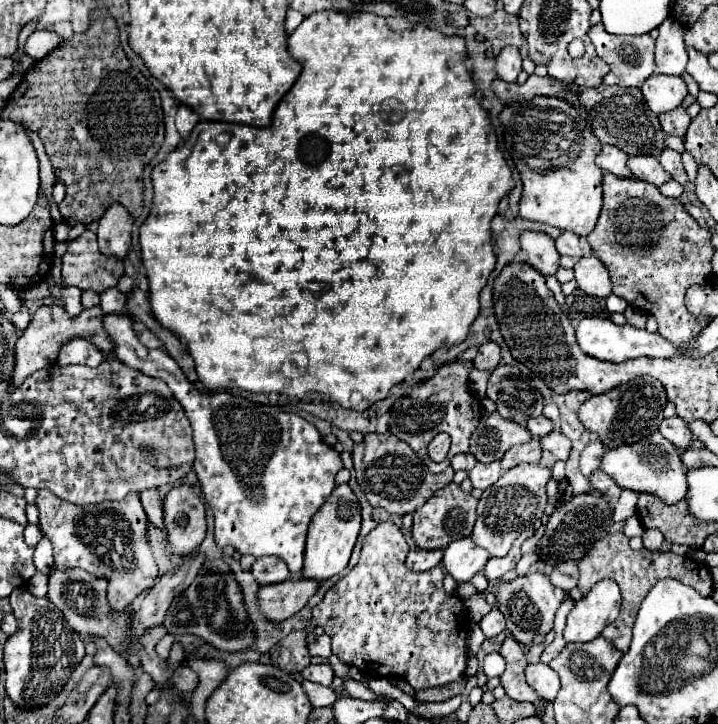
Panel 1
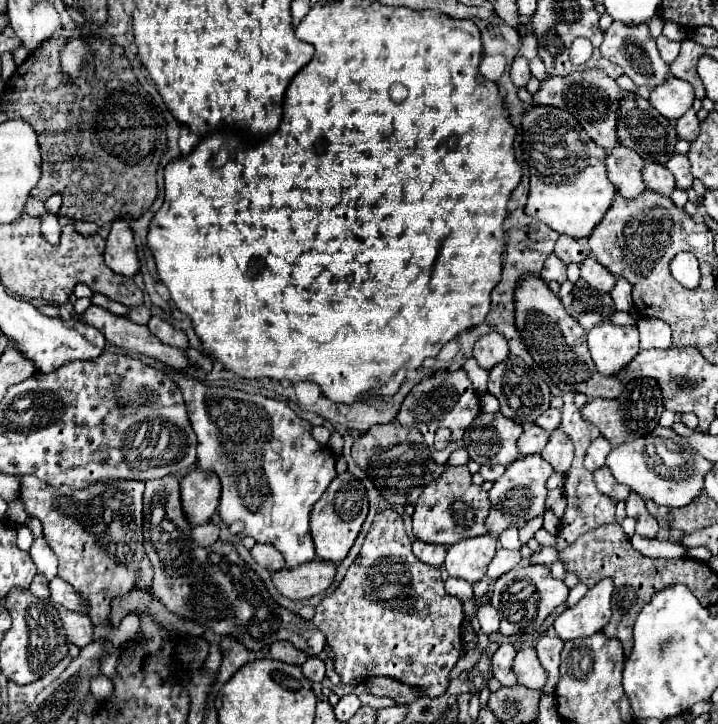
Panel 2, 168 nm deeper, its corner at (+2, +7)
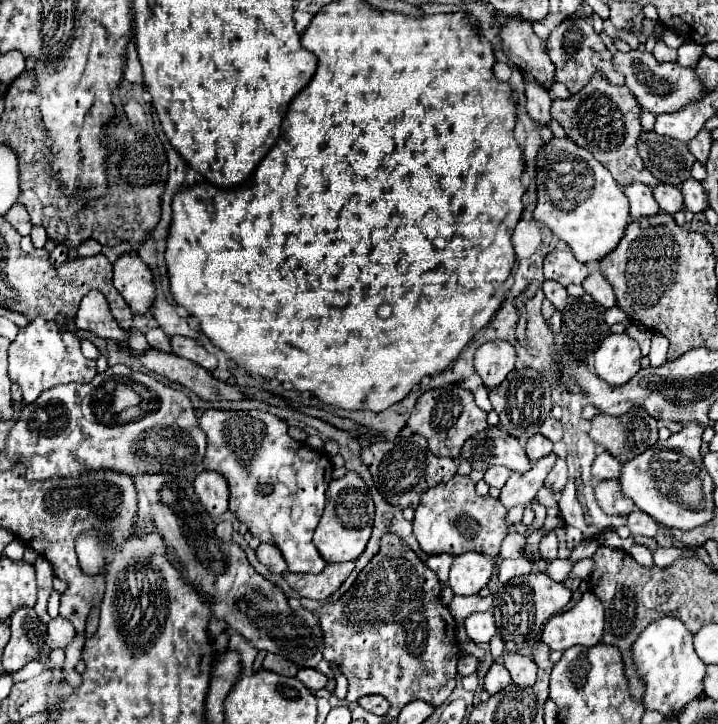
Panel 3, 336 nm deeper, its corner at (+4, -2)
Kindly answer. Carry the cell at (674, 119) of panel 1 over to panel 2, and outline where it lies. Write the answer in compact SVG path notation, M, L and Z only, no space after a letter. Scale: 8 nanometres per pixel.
M691 108L685 116L681 116L681 118L677 120L675 128L677 128L677 134L679 134L683 140L687 140L687 142L693 140L695 136L699 136L699 120L697 120L695 110Z

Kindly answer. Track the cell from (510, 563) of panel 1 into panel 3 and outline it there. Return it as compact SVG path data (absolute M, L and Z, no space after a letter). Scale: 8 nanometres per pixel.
M519 557L519 559L501 559L499 563L499 583L507 583L509 579L517 575L527 575L531 571L529 559Z

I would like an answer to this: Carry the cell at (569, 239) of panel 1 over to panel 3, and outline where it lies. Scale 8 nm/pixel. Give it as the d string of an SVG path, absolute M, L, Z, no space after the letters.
M553 249L545 257L543 273L547 279L561 281L561 285L567 287L569 283L581 283L591 271L589 265L577 261L569 249Z

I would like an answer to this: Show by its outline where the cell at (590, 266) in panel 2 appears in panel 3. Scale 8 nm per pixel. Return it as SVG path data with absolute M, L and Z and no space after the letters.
M591 273L583 283L583 289L603 307L613 307L615 305L615 293L613 293L613 287L609 285L609 281L599 273Z

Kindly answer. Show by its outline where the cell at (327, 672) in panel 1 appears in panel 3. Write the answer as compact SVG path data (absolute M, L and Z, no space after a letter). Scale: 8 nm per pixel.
M299 669L297 679L299 679L301 683L305 683L311 691L319 691L319 689L323 689L323 687L327 685L327 681L329 681L327 675L319 673L317 669Z

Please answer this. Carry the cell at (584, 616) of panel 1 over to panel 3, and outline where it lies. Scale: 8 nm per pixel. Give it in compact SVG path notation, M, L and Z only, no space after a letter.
M583 593L579 603L559 615L553 615L543 627L541 641L551 649L565 651L573 645L593 647L603 635L603 605L591 593Z

